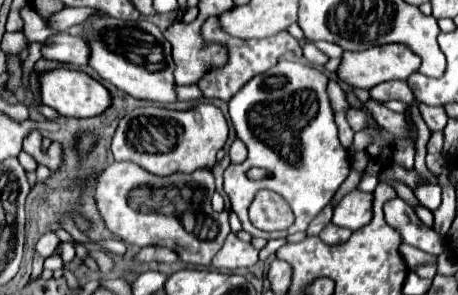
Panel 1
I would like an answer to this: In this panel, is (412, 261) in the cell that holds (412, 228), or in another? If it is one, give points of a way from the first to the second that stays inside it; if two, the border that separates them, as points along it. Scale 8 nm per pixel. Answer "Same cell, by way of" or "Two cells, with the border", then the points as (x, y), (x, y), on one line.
Two cells, with the border (402, 244), (406, 243), (410, 246), (415, 246), (416, 248), (419, 248), (420, 250), (427, 252), (428, 254), (433, 254), (434, 256), (437, 256)

